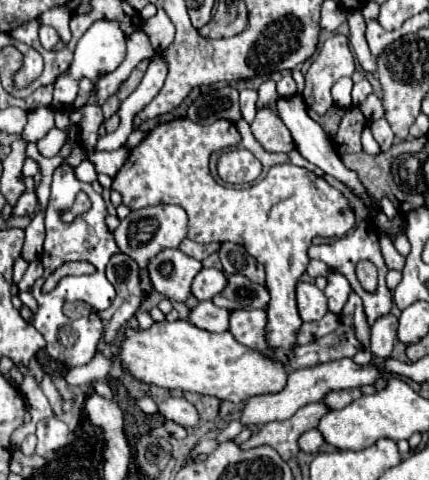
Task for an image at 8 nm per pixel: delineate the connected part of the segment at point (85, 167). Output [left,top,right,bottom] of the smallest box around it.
[75,161,97,183]

